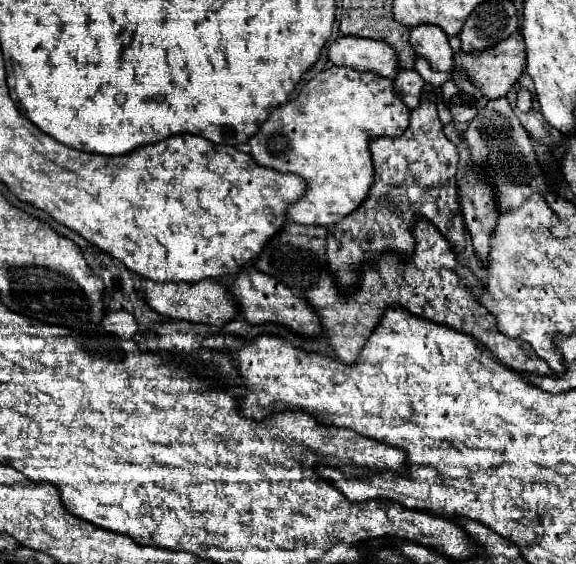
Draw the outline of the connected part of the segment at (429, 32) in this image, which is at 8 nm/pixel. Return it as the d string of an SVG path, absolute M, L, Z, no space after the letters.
M418 24L410 28L410 44L414 52L430 62L434 70L452 72L452 48L442 28L434 24Z

